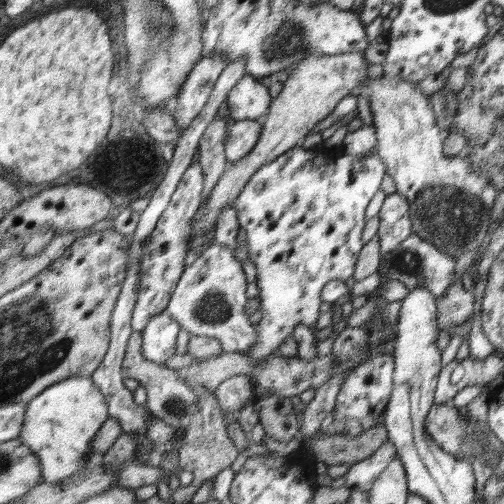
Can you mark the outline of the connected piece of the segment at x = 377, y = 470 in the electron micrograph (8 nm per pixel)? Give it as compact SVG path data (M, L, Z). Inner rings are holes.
M388 440L378 447L376 452L352 463L345 474L344 487L355 487L353 490L369 490L372 482L378 479L385 468L395 459L398 449Z

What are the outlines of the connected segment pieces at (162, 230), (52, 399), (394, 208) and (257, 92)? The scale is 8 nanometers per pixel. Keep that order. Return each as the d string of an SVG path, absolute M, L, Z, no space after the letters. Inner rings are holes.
M195 162L183 177L180 187L173 196L171 205L162 215L149 244L144 248L139 301L133 318L133 332L143 331L154 316L167 310L173 294L182 280L183 272L189 267L187 257L190 254L190 244L192 244L193 222L197 212L205 202L205 175L202 162Z
M74 376L48 388L29 403L20 439L43 460L44 482L66 482L89 466L93 443L111 417L107 396L95 380Z
M395 191L385 196L378 215L381 253L390 253L413 233L406 197Z
M246 75L230 93L228 98L230 116L236 121L248 118L258 118L260 114L268 112L270 96L268 88L258 84L256 77Z

